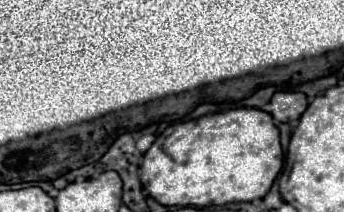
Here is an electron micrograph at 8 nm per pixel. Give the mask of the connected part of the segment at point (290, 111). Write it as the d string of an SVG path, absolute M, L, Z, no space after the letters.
M275 93L273 99L265 105L265 111L273 115L273 119L281 123L291 123L297 121L303 111L307 109L309 101L303 93Z

